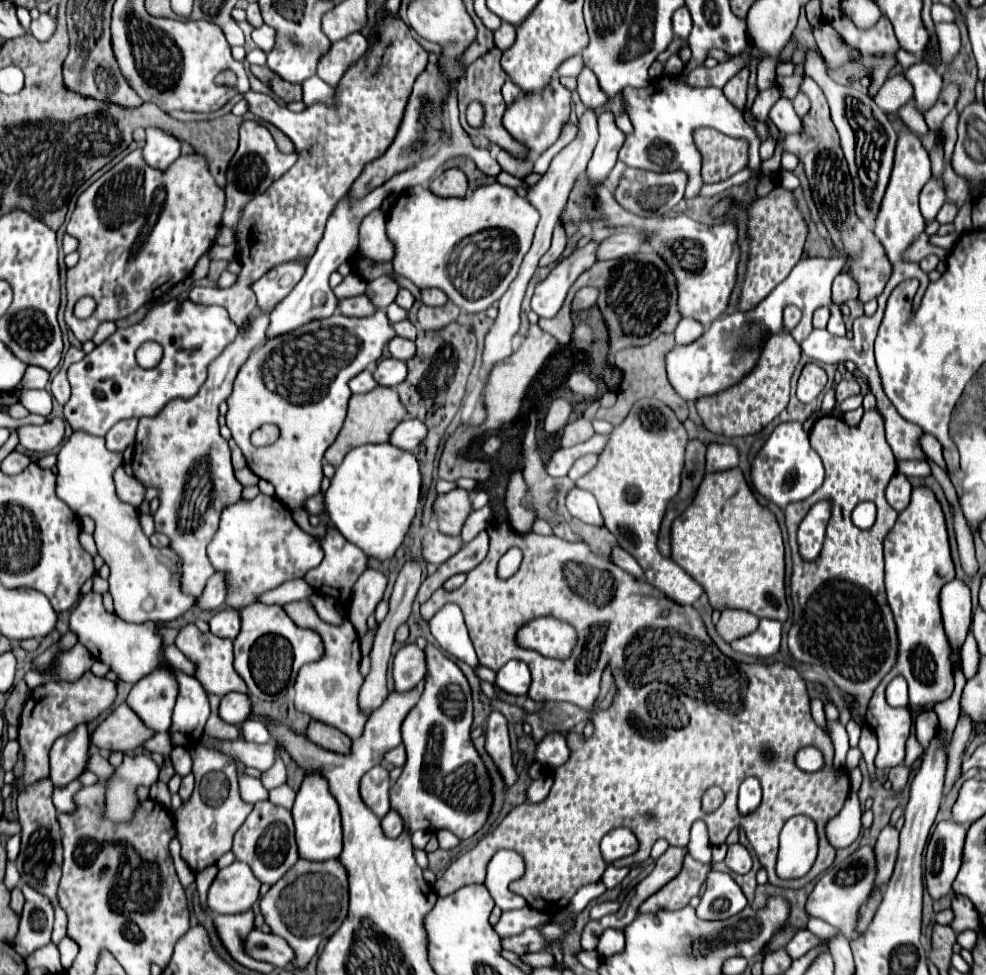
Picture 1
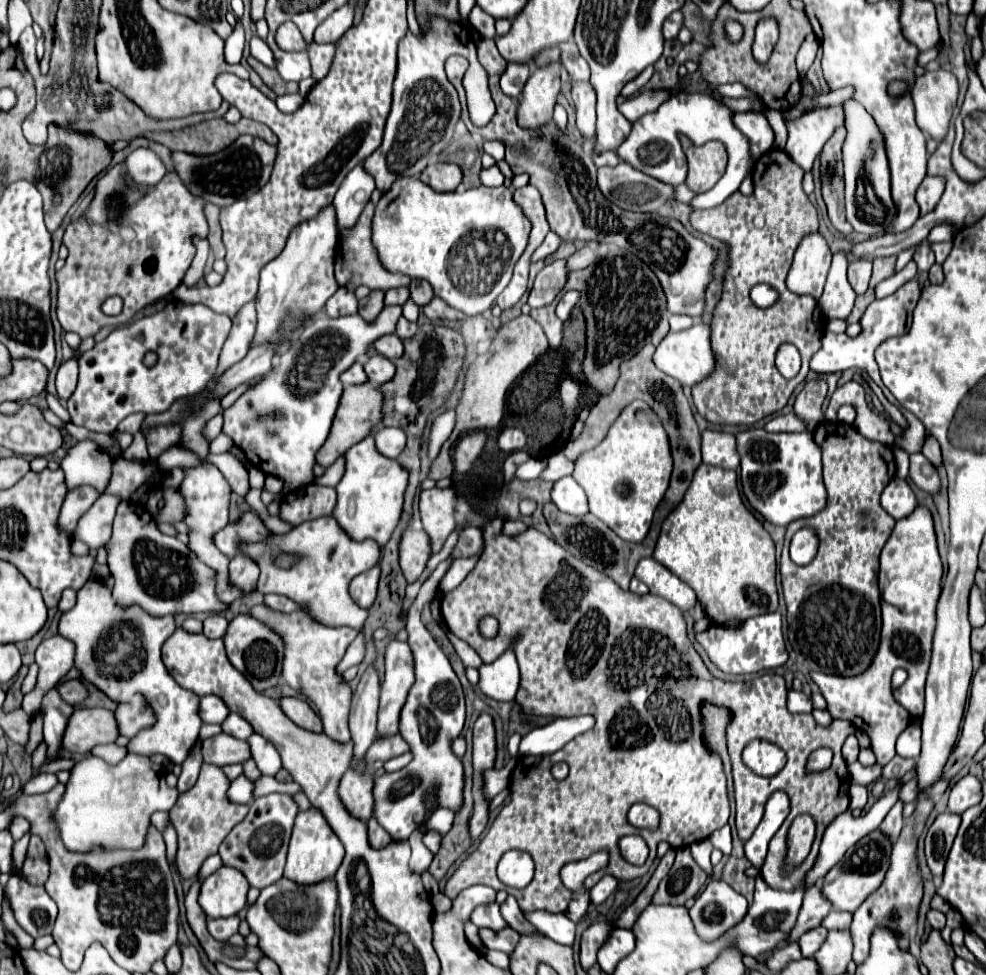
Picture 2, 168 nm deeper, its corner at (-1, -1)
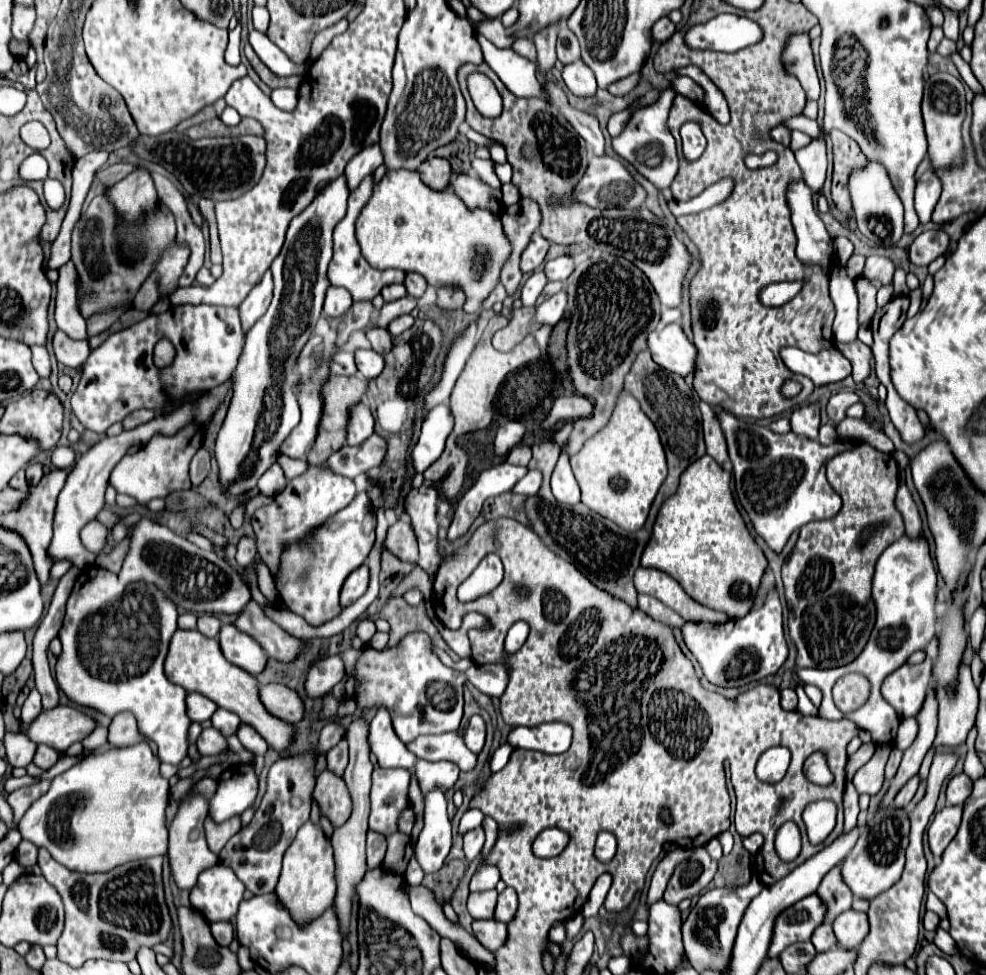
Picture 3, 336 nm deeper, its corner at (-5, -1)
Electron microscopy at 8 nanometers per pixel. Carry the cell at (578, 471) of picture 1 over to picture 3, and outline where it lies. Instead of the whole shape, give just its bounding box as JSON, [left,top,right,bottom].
[512,471,540,495]

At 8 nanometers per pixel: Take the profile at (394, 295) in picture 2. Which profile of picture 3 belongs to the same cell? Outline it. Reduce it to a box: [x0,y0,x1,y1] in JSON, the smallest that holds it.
[380,285,406,301]

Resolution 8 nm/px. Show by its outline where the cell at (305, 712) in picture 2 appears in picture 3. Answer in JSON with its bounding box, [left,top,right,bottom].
[260,683,304,723]

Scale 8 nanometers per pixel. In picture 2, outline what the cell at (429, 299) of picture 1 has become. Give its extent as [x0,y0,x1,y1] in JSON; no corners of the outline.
[410,279,434,307]

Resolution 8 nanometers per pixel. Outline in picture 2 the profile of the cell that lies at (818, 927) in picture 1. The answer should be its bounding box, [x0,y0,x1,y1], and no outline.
[821,910,852,930]

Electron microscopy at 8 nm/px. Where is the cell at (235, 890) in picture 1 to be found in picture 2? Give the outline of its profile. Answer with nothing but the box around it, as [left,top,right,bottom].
[198,865,250,917]

